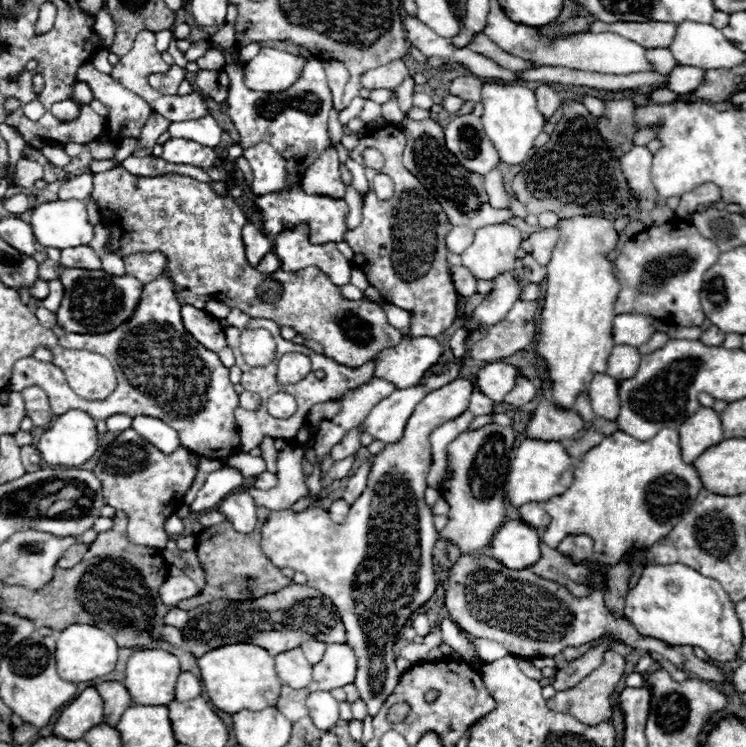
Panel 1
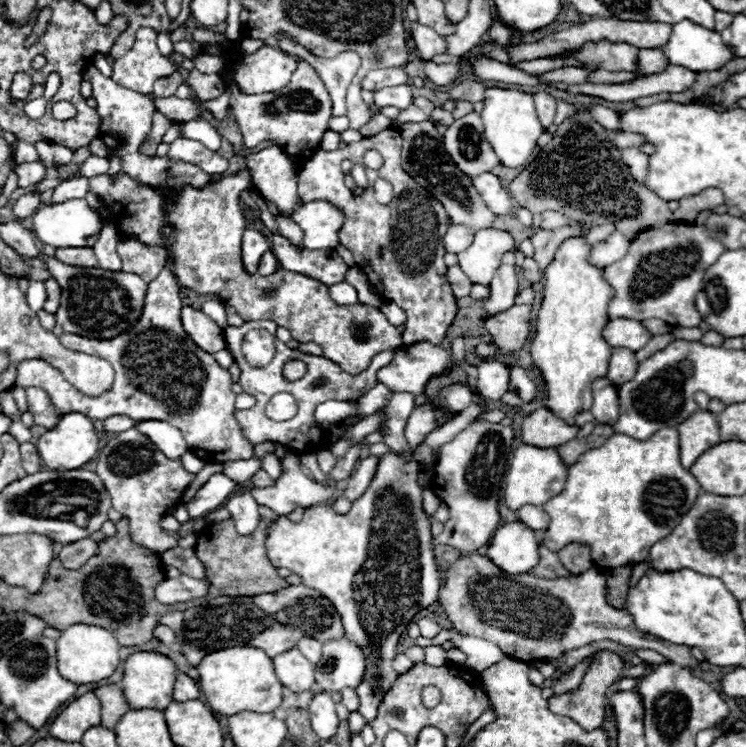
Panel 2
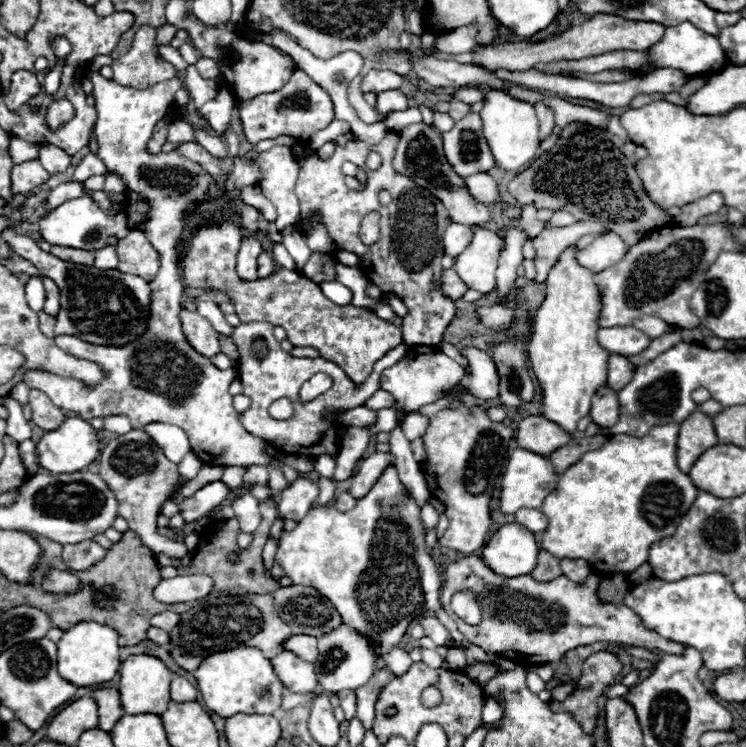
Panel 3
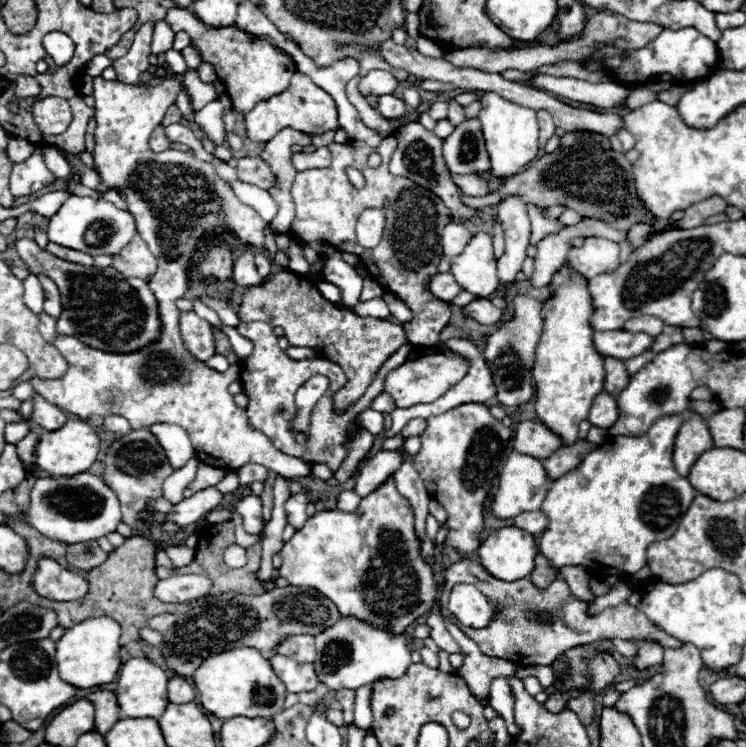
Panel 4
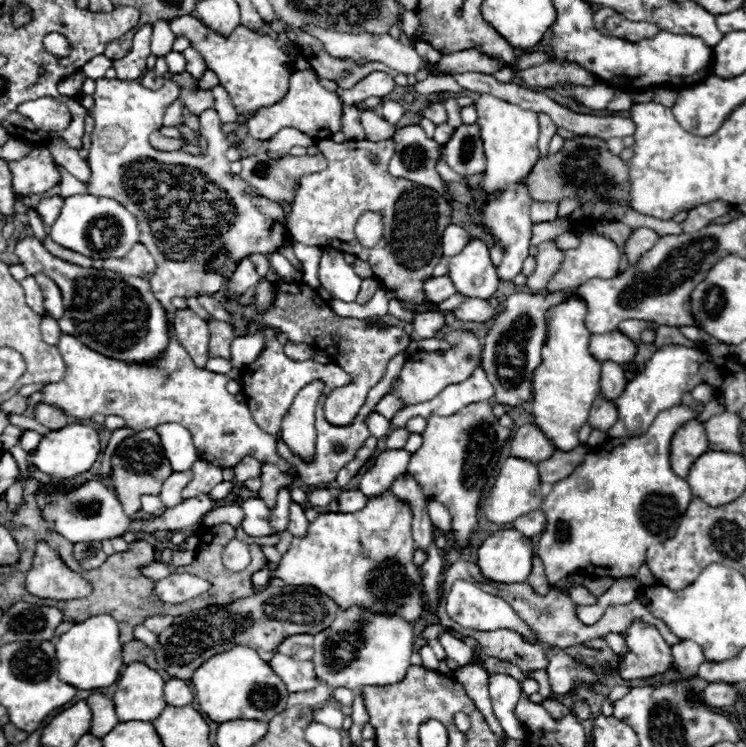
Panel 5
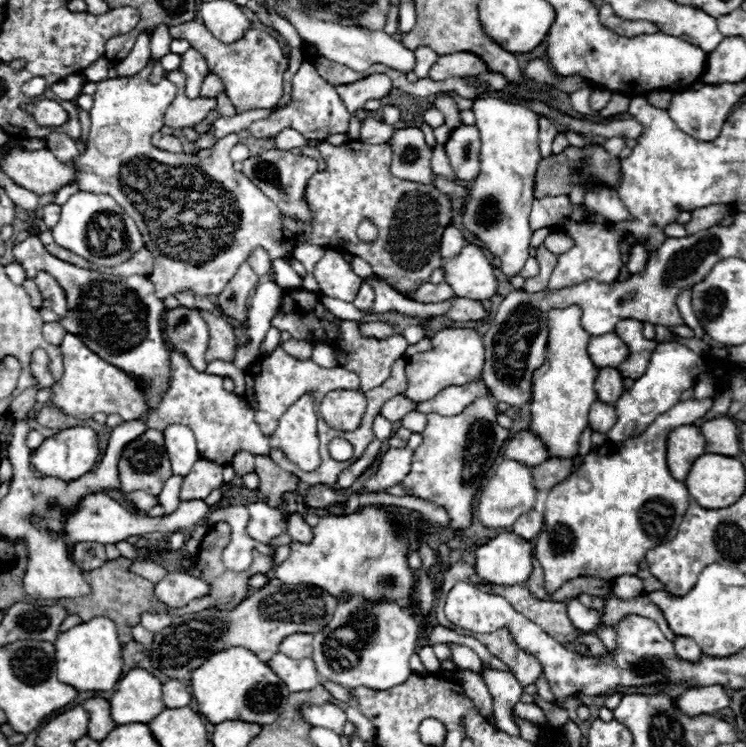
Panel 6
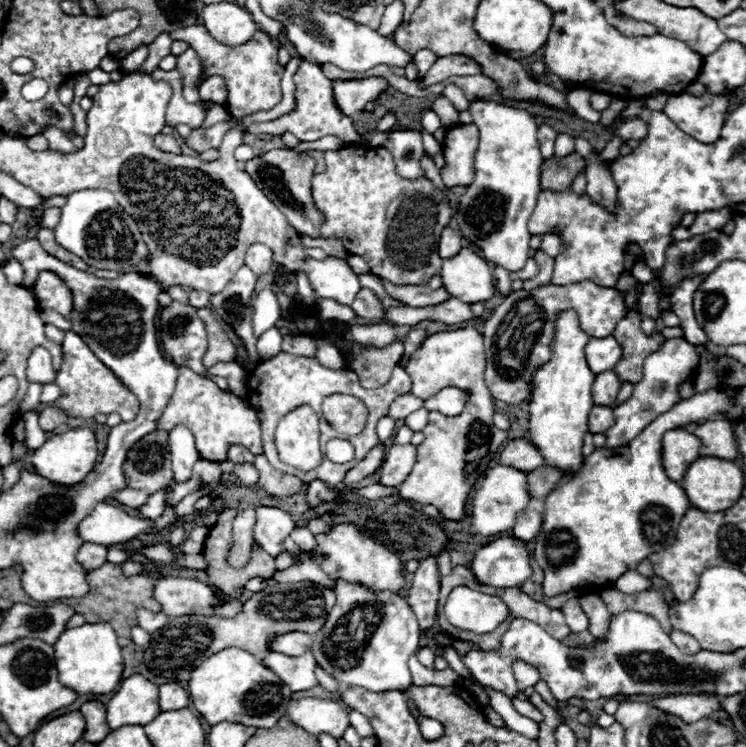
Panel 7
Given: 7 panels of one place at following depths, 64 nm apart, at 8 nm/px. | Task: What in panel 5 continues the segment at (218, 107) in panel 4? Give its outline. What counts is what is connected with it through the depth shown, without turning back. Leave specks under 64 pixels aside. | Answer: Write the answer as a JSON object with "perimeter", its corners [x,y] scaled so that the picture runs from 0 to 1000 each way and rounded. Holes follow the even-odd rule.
{"perimeter":[[[158,104],[129,107],[129,123],[123,129],[126,142],[121,147],[126,158],[126,171],[121,179],[123,195],[115,212],[121,222],[121,241],[115,244],[118,257],[153,265],[174,286],[180,286],[188,308],[188,324],[193,324],[193,329],[209,345],[209,361],[201,369],[201,380],[206,396],[217,404],[225,428],[231,428],[236,418],[236,412],[228,407],[233,396],[247,396],[249,391],[287,394],[306,378],[303,367],[282,359],[282,351],[295,340],[303,340],[308,348],[322,351],[340,337],[365,340],[383,321],[389,321],[389,311],[383,303],[378,303],[365,292],[357,292],[346,281],[346,276],[338,273],[335,268],[338,260],[349,257],[330,241],[324,241],[322,233],[314,233],[308,228],[308,214],[303,212],[303,201],[311,195],[311,187],[306,187],[295,177],[295,161],[287,145],[273,149],[265,158],[268,177],[282,190],[282,206],[257,209],[249,203],[214,203],[201,195],[201,177],[217,171],[220,150],[240,126],[241,116],[231,107],[220,107],[220,112],[209,120],[193,118],[188,107],[158,107]],[[223,343],[249,343],[249,348],[225,348]],[[228,444],[220,477],[206,490],[172,490],[166,485],[153,485],[150,479],[137,479],[137,474],[121,469],[94,447],[80,450],[78,469],[88,487],[88,503],[54,522],[62,541],[70,541],[107,562],[121,560],[123,554],[155,554],[164,557],[180,576],[239,565],[260,581],[260,597],[265,605],[292,616],[287,621],[314,624],[324,610],[335,608],[346,618],[370,621],[389,637],[399,637],[391,624],[370,610],[367,584],[354,581],[343,570],[335,546],[322,541],[316,530],[303,522],[303,511],[314,509],[319,495],[314,493],[306,501],[287,501],[273,493],[263,493],[252,471],[233,452],[233,444]]]}

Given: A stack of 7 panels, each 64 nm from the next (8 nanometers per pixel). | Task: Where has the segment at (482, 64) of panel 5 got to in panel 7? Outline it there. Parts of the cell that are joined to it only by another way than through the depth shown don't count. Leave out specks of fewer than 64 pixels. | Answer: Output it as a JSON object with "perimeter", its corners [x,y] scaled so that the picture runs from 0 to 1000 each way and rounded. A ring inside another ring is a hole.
{"perimeter":[[[595,75],[595,78],[587,78],[579,91],[563,102],[563,115],[566,118],[574,118],[584,110],[592,110],[603,102],[635,102],[643,96],[643,88],[633,80],[633,78],[625,78],[625,75]]]}

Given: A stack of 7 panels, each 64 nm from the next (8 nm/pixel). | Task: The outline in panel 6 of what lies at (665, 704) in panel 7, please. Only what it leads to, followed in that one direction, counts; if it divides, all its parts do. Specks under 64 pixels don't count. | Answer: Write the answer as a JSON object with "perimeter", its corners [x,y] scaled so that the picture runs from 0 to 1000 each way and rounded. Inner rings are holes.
{"perimeter":[[[968,918],[928,921],[906,932],[903,942],[922,959],[938,959],[938,956],[957,956],[968,948],[976,948],[979,932],[973,924],[968,924]]]}

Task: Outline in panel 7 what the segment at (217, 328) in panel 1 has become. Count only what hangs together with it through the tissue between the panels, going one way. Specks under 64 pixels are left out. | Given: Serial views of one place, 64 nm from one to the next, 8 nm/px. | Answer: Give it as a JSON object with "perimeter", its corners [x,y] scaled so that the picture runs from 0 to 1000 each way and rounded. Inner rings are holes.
{"perimeter":[[[233,402],[223,412],[217,412],[212,418],[212,426],[209,426],[209,444],[212,444],[212,455],[214,455],[214,463],[217,463],[217,471],[223,474],[223,479],[228,485],[233,485],[236,490],[252,490],[263,501],[273,501],[271,477],[276,471],[279,455],[276,455],[273,431],[265,426],[260,410]]]}

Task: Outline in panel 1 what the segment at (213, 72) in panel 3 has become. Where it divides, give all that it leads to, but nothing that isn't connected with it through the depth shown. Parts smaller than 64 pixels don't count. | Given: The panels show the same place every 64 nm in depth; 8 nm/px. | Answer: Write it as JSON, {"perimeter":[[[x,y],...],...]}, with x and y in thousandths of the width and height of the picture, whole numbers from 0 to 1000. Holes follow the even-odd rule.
{"perimeter":[[[282,64],[273,75],[268,75],[263,80],[263,86],[265,86],[268,94],[295,94],[295,91],[303,88],[303,80],[300,80],[300,72],[295,67]]]}

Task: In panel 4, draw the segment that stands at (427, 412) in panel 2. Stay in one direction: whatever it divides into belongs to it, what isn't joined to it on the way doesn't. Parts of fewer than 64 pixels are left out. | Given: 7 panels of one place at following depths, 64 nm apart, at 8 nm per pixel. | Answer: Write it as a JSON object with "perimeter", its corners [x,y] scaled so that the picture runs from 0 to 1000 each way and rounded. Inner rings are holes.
{"perimeter":[[[555,560],[542,570],[544,584],[563,584],[571,576],[571,562],[568,560]]]}

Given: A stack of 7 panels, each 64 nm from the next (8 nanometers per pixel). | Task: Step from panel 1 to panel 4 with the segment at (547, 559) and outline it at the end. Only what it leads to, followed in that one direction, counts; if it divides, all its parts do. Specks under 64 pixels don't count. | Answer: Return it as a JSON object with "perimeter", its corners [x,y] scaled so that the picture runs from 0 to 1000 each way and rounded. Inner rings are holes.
{"perimeter":[[[724,742],[716,747],[716,763],[713,763],[713,768],[710,768],[710,776],[713,776],[713,782],[718,784],[718,787],[735,787],[740,779],[743,779],[743,774],[745,774],[745,768],[743,768],[743,763],[735,758],[735,752],[732,752],[732,747],[727,747]]]}

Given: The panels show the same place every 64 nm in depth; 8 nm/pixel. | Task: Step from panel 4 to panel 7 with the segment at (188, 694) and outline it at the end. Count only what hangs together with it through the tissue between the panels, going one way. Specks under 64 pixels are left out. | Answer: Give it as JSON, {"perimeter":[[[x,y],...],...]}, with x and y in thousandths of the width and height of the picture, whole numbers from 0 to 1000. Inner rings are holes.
{"perimeter":[[[225,913],[225,916],[217,916],[212,921],[212,942],[214,942],[214,950],[217,953],[228,953],[228,950],[241,950],[241,948],[249,948],[252,945],[252,926],[233,916],[233,913]]]}

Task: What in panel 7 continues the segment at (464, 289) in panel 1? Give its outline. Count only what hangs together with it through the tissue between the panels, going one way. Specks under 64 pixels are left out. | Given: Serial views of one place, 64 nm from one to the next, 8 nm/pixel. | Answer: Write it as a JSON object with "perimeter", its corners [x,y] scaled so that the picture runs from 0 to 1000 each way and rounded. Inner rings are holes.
{"perimeter":[[[512,375],[512,380],[517,383],[520,394],[525,394],[534,404],[544,407],[544,410],[579,410],[584,404],[595,404],[598,399],[603,399],[603,394],[598,394],[595,386],[590,388],[576,388],[574,383],[531,383],[531,380],[523,380],[517,375]]]}

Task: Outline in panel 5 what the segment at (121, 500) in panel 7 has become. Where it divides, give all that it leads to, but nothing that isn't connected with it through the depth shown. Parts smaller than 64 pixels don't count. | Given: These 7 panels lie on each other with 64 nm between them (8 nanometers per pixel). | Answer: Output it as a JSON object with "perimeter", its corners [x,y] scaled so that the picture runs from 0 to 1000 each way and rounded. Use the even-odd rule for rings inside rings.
{"perimeter":[[[193,661],[190,667],[188,667],[188,672],[190,672],[190,683],[193,685],[206,685],[206,683],[220,683],[220,675],[217,675],[217,669],[212,667],[212,664],[201,664],[201,661]]]}

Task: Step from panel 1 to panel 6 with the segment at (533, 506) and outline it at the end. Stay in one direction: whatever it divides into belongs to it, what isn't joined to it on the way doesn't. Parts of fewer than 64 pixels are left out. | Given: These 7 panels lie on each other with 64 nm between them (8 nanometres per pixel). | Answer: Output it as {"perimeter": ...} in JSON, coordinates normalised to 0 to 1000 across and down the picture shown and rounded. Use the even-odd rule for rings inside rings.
{"perimeter":[[[710,683],[710,685],[700,688],[700,693],[694,693],[694,699],[689,699],[686,712],[702,723],[713,723],[727,712],[727,707],[729,707],[729,688]]]}

